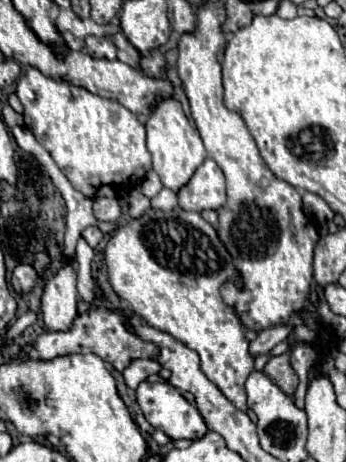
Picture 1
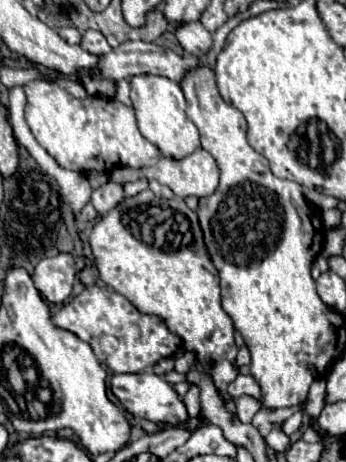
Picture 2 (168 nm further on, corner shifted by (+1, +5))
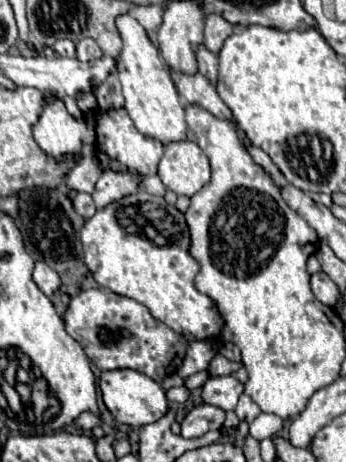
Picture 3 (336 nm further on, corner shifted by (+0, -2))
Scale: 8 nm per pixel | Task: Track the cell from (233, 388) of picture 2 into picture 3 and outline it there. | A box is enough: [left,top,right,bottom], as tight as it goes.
[201,376,243,410]

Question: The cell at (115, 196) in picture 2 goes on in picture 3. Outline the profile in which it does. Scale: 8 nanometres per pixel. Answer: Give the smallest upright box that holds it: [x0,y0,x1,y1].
[93,170,141,208]

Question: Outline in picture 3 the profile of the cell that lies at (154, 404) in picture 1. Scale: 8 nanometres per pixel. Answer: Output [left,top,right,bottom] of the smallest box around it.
[99,368,169,428]

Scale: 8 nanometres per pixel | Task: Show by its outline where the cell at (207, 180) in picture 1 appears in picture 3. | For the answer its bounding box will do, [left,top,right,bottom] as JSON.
[159,140,209,196]

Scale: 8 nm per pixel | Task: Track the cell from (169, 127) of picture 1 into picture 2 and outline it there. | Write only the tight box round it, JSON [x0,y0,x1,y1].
[130,75,200,159]

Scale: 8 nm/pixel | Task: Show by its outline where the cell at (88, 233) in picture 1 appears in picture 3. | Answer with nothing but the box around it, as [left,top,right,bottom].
[73,192,95,220]

